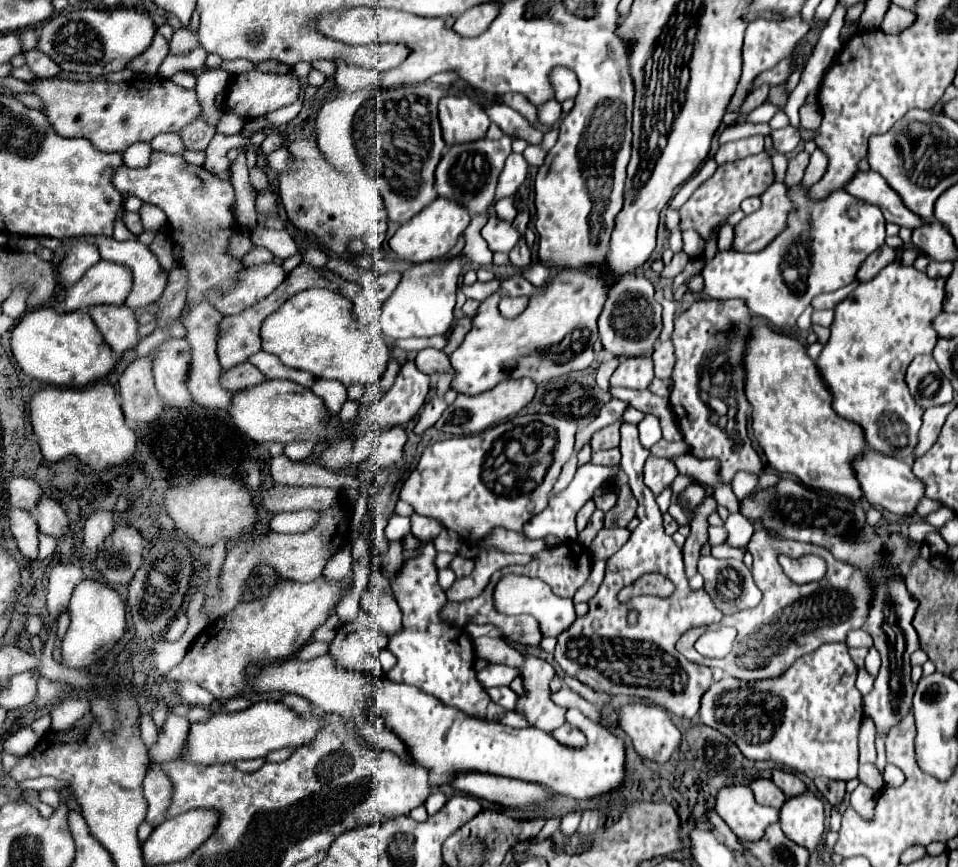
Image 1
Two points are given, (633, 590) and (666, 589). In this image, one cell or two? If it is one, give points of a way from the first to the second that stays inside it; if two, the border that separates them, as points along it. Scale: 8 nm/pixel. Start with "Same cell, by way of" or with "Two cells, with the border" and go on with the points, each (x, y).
Same cell, by way of (649, 589)

